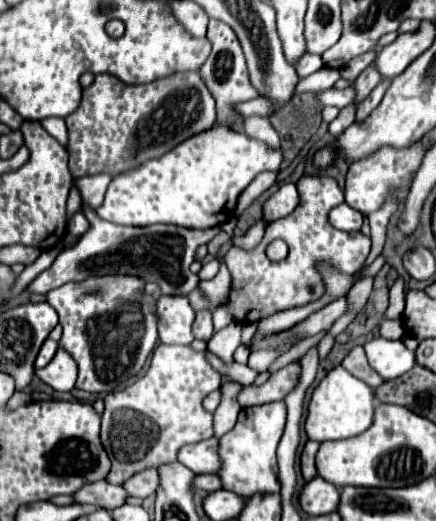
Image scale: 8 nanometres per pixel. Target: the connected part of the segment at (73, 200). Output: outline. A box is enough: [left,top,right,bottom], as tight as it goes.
[67,185,81,223]

